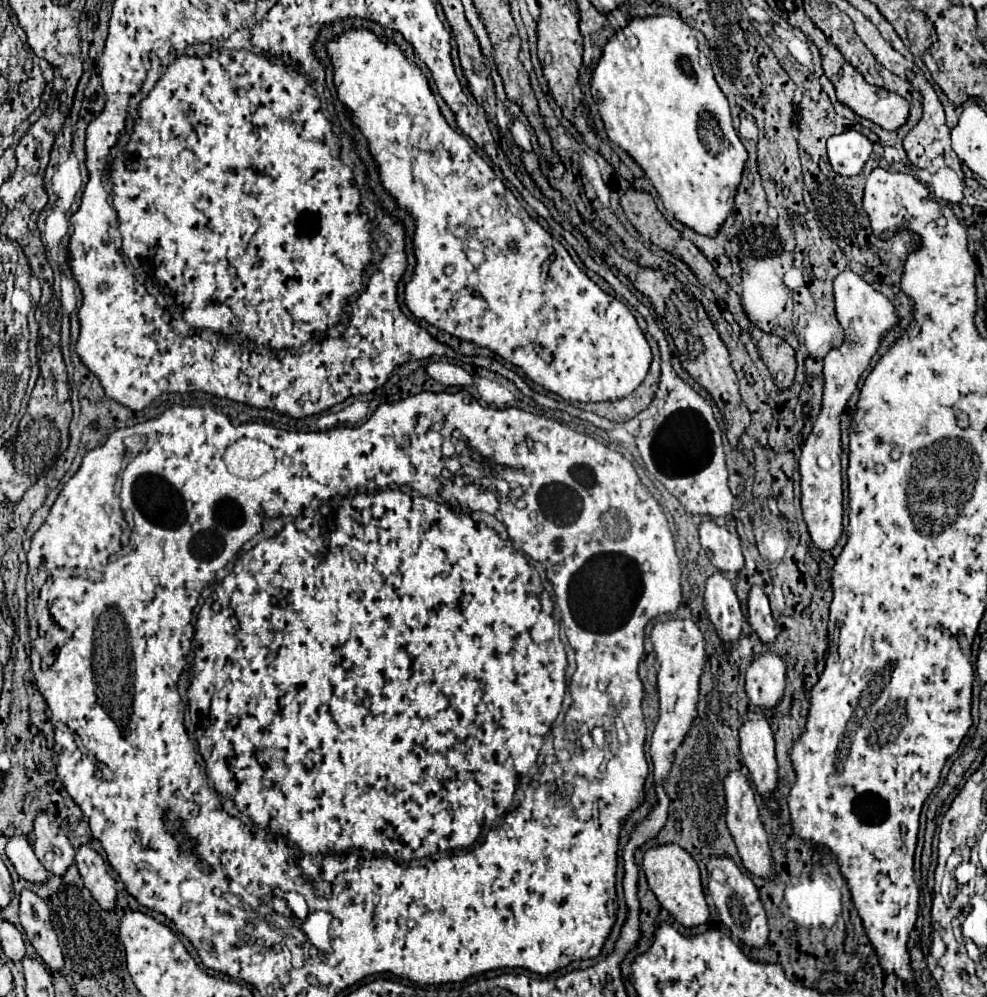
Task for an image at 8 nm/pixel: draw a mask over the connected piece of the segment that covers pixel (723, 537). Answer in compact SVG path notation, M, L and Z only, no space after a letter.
M712 520L700 524L700 544L710 562L722 572L738 572L744 566L740 538Z

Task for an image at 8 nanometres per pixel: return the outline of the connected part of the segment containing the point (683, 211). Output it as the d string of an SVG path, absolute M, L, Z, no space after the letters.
M634 16L624 28L616 30L614 36L604 44L602 48L602 56L596 64L596 68L592 70L592 96L594 102L598 106L598 114L606 126L606 134L612 142L616 142L620 148L624 148L636 162L638 166L646 172L646 176L652 180L664 208L682 224L686 224L688 228L696 230L698 234L704 236L712 236L716 234L716 230L720 228L720 222L724 222L724 218L728 216L728 210L732 210L732 198L736 194L736 186L740 184L740 176L744 170L744 164L748 160L748 154L740 142L740 138L736 136L736 130L732 126L732 118L730 118L730 106L726 96L722 94L722 90L718 88L716 80L714 80L714 72L710 66L710 48L706 46L706 38L702 32L692 30L686 22L682 22L680 18L674 16Z

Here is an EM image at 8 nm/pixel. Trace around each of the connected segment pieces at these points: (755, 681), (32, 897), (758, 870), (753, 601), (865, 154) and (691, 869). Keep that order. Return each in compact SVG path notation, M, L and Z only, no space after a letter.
M764 652L754 658L746 670L746 694L758 708L772 708L784 692L786 668L776 652Z
M28 888L20 890L20 924L34 950L42 956L44 964L52 970L62 970L64 958L50 922L50 908Z
M730 770L724 778L724 798L726 798L726 824L728 830L736 842L738 854L742 858L742 864L748 872L764 878L772 878L774 874L774 864L770 858L770 848L768 848L768 836L764 832L764 826L758 816L758 806L754 798L754 788L750 780L740 772L740 770Z
M760 586L750 588L748 620L750 620L750 626L760 636L762 642L774 642L776 640L780 630L774 624L774 618L772 618L770 606L768 606L768 598L766 598L766 594L764 594L764 590Z
M848 130L828 138L828 160L840 176L856 176L870 158L872 144L856 130Z
M662 844L654 846L644 852L644 864L648 886L654 890L658 902L684 926L698 926L704 924L710 916L710 908L704 898L702 882L700 882L700 870L698 864L692 860L692 856L676 846L676 844Z

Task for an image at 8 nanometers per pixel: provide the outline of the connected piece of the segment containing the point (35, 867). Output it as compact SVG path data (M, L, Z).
M12 836L6 844L6 856L10 858L12 866L20 874L20 878L28 882L44 882L48 878L48 870L36 858L30 842L24 836Z

